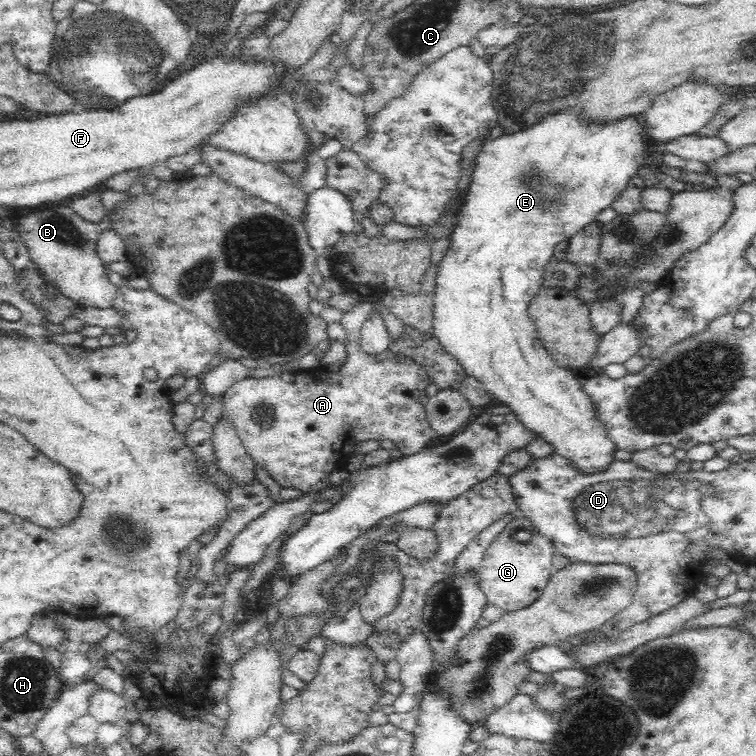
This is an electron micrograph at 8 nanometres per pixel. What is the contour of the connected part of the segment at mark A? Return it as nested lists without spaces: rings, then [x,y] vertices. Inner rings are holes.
[[[370,299],[361,300],[356,306],[346,312],[342,316],[342,327],[346,334],[347,342],[347,357],[342,366],[342,368],[336,372],[318,372],[314,370],[314,374],[306,374],[297,372],[283,371],[279,374],[262,377],[258,379],[242,379],[236,380],[230,388],[226,389],[226,392],[222,395],[223,398],[223,413],[222,415],[231,420],[232,424],[235,424],[236,432],[240,437],[240,440],[245,446],[246,452],[252,457],[256,466],[264,469],[271,478],[273,478],[279,486],[284,488],[293,488],[294,490],[300,490],[303,493],[316,493],[322,491],[324,488],[328,487],[330,474],[336,471],[342,471],[342,466],[346,463],[348,458],[352,456],[352,448],[357,446],[364,440],[392,440],[396,444],[396,448],[402,450],[403,454],[410,456],[420,452],[426,444],[433,442],[438,438],[437,432],[430,426],[430,423],[427,421],[427,414],[425,411],[425,405],[422,405],[418,398],[420,393],[430,384],[430,380],[427,377],[426,371],[418,364],[416,361],[413,361],[411,358],[405,357],[404,355],[396,354],[392,352],[389,348],[380,354],[371,355],[362,350],[362,347],[358,344],[358,336],[360,336],[360,331],[364,322],[370,318],[372,312],[378,312],[382,315],[382,303],[372,302]]]

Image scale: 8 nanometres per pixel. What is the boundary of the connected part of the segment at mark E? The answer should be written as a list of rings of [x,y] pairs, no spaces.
[[[560,112],[557,115],[547,116],[538,124],[532,125],[530,128],[515,132],[509,135],[502,135],[495,139],[486,140],[481,147],[481,151],[477,153],[476,163],[471,176],[471,184],[469,185],[469,193],[465,198],[464,203],[459,210],[457,216],[457,225],[454,226],[451,234],[450,249],[446,252],[442,260],[435,268],[435,293],[433,295],[433,336],[438,339],[442,349],[452,355],[465,370],[465,374],[473,376],[484,385],[485,391],[492,398],[500,400],[502,405],[506,405],[512,409],[514,415],[522,426],[534,433],[538,438],[550,444],[552,452],[558,456],[562,456],[564,460],[568,460],[569,464],[576,471],[584,473],[584,475],[593,475],[602,472],[614,462],[614,453],[616,452],[615,442],[607,433],[603,420],[599,419],[593,400],[584,392],[581,377],[574,377],[572,371],[568,371],[565,367],[560,367],[548,354],[548,351],[540,345],[538,337],[536,337],[536,328],[528,316],[527,308],[529,302],[538,294],[543,284],[543,270],[548,261],[552,259],[552,255],[558,244],[568,241],[584,226],[591,224],[596,216],[603,210],[611,207],[623,191],[628,187],[629,181],[635,175],[639,175],[642,169],[642,162],[646,157],[644,152],[643,140],[644,128],[638,116],[628,117],[624,120],[614,121],[606,125],[596,125],[596,123],[580,123],[576,119],[575,112]]]

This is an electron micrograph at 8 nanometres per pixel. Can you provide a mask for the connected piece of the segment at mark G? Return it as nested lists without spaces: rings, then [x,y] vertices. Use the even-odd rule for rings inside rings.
[[[516,517],[494,537],[478,568],[482,592],[487,602],[505,613],[528,608],[544,592],[550,577],[558,570],[552,564],[555,548],[528,517]]]

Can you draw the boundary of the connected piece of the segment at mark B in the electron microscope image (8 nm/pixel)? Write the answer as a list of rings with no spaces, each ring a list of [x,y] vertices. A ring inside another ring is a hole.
[[[70,206],[54,210],[40,210],[18,220],[17,231],[27,246],[31,262],[36,265],[47,282],[55,285],[66,297],[81,306],[110,308],[118,288],[110,283],[105,263],[96,255],[96,244],[100,235],[111,229],[112,218],[93,224],[76,215]]]

